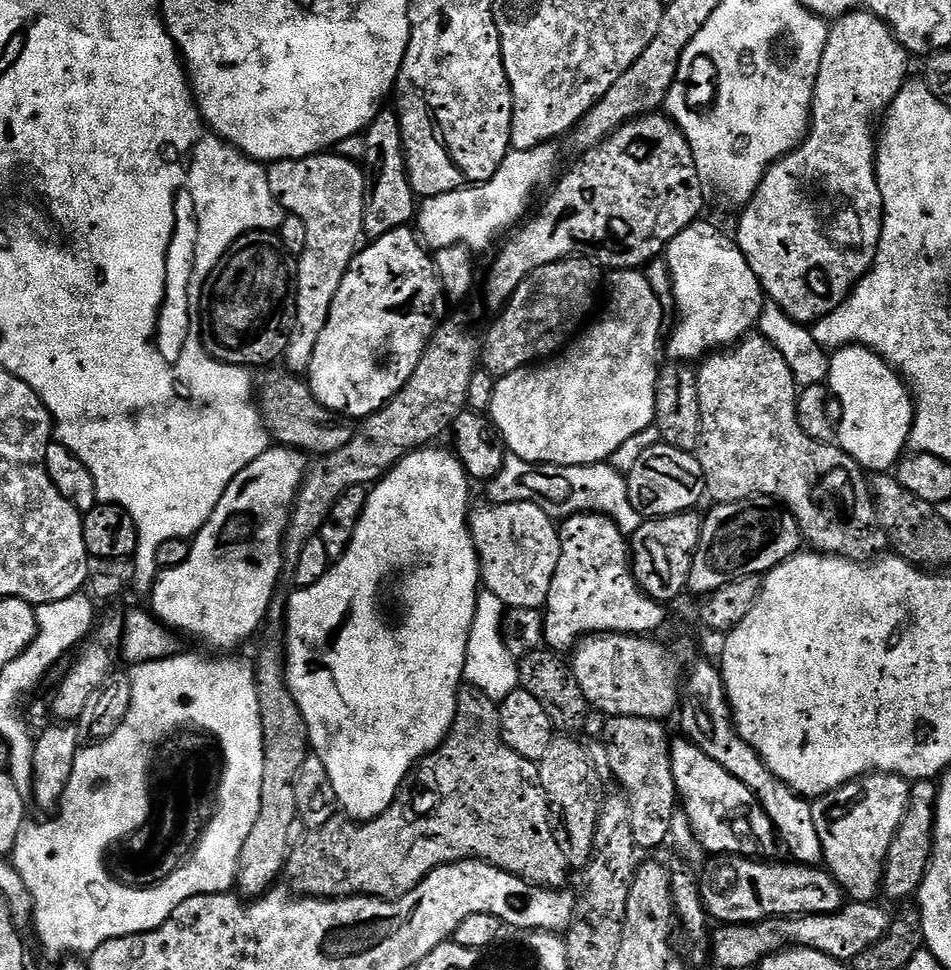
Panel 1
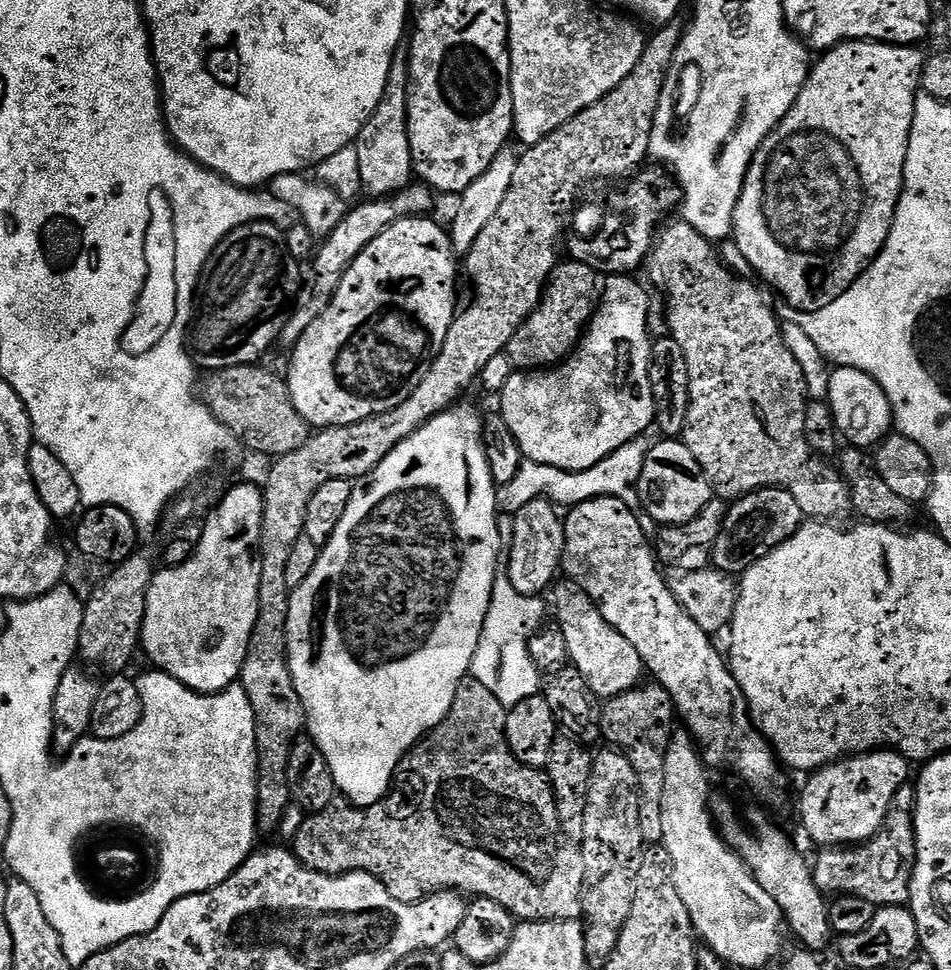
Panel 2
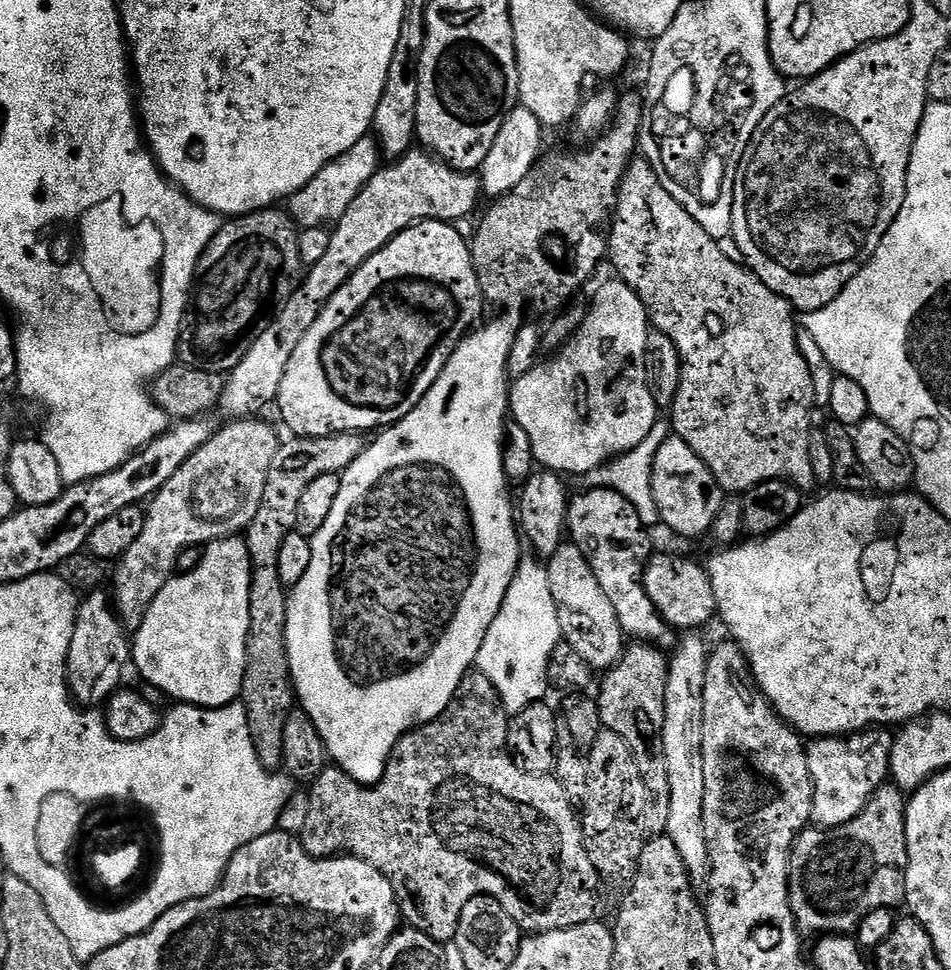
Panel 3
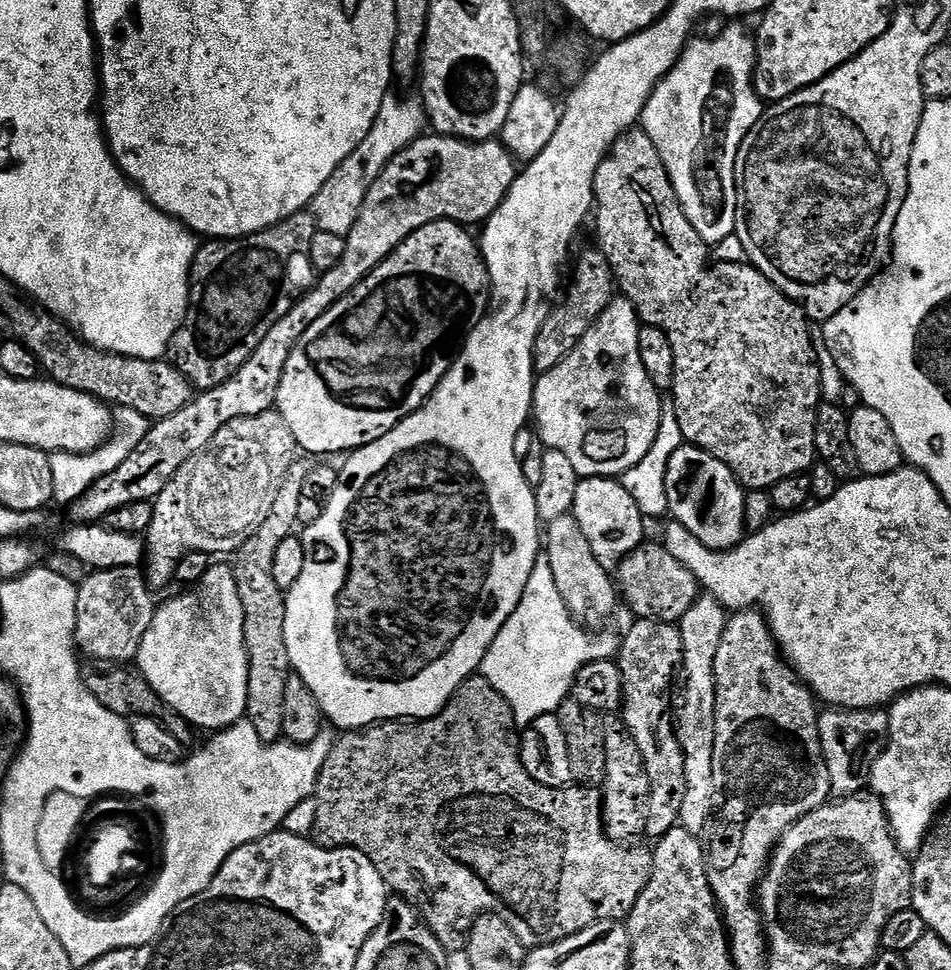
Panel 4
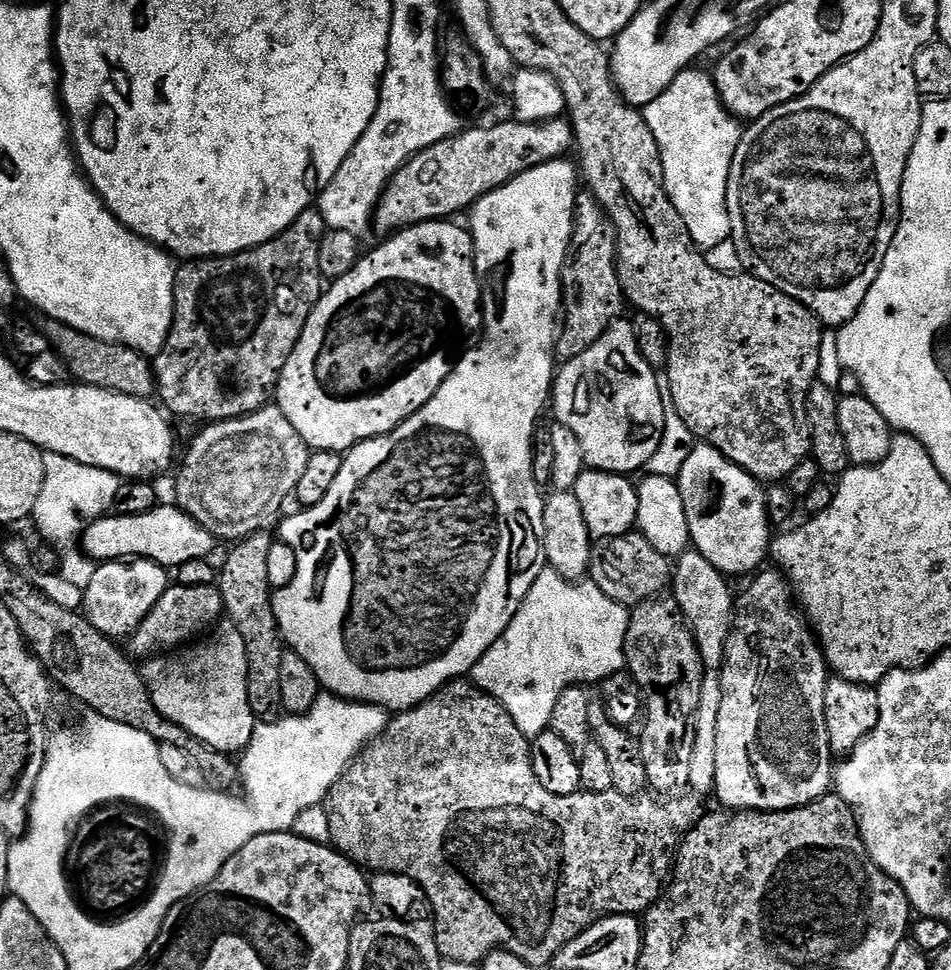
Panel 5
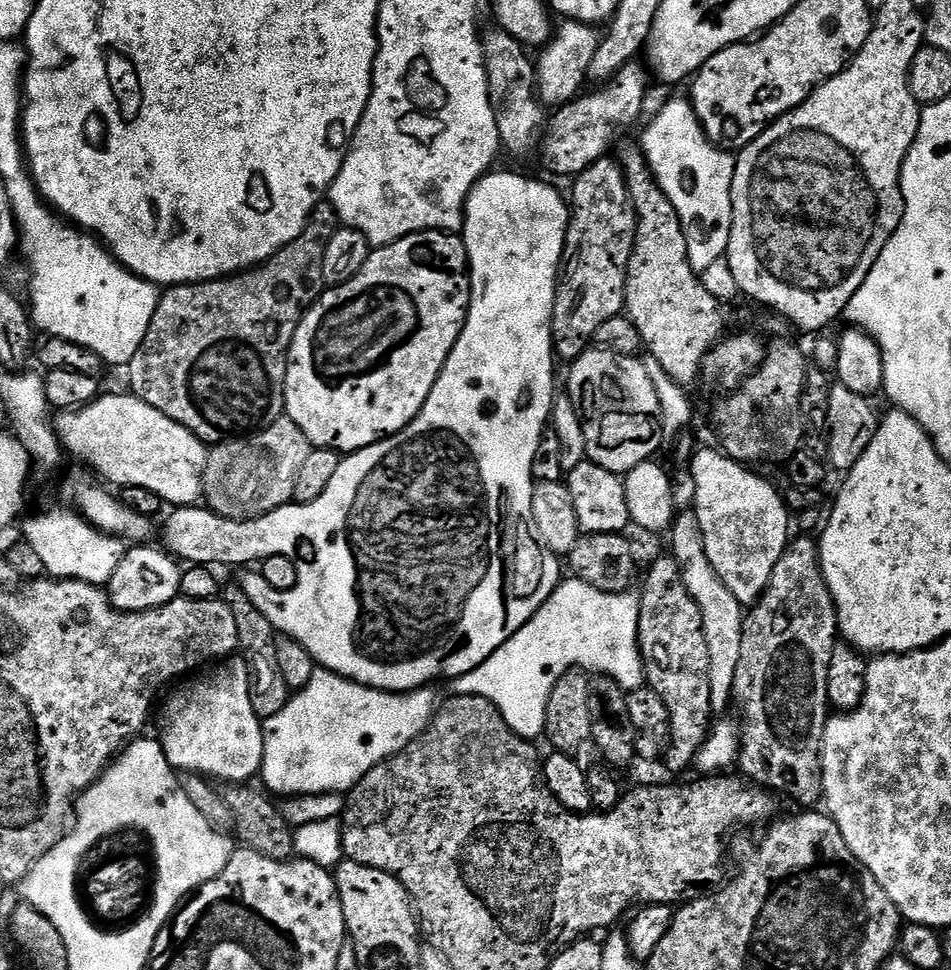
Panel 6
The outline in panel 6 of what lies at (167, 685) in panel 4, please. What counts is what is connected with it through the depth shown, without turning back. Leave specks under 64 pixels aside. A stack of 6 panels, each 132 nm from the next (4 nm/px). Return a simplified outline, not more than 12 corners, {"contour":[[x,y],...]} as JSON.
{"contour":[[236,654],[185,679],[158,739],[180,772],[251,781],[264,729]]}

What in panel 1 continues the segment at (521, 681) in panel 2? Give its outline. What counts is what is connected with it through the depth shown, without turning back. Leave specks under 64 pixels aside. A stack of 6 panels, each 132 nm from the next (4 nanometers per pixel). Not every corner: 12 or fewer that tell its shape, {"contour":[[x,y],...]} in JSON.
{"contour":[[498,594],[477,595],[464,680],[497,702],[520,682]]}

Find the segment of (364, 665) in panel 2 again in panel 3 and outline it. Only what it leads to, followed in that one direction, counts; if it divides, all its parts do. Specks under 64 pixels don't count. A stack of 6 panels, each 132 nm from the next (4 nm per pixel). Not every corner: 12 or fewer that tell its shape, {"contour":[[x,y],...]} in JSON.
{"contour":[[522,320],[343,472],[290,590],[299,707],[379,782],[522,563]]}

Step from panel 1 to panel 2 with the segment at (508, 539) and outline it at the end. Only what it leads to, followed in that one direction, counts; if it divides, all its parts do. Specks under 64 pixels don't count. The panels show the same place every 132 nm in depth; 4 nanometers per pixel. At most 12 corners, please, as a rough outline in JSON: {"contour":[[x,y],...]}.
{"contour":[[545,499],[514,513],[506,575],[518,594],[553,587],[564,520]]}

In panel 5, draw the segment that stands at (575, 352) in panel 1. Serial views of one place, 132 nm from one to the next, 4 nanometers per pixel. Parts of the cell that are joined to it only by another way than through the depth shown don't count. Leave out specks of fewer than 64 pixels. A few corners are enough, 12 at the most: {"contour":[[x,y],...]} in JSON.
{"contour":[[613,323],[555,373],[585,465],[633,474],[664,434],[657,369]]}

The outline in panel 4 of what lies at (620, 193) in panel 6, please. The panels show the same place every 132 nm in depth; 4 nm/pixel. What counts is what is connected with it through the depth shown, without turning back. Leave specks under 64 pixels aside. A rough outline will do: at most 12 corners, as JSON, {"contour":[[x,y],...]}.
{"contour":[[584,252],[532,350],[537,373],[558,366],[614,299],[603,255]]}

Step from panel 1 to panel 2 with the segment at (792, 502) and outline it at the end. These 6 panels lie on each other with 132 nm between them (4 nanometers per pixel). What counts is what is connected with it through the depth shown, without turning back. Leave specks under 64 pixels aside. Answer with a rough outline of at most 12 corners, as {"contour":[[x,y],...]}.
{"contour":[[683,218],[650,264],[686,354],[682,442],[717,497],[839,521],[781,321]]}

